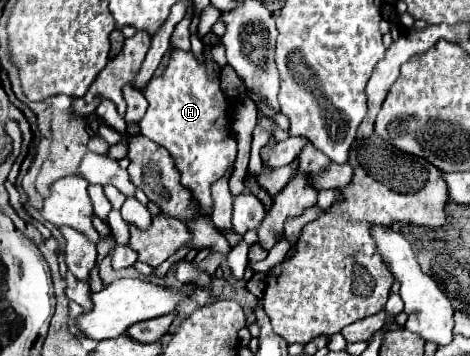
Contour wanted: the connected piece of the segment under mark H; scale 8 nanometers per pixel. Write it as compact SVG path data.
M173 50L171 58L163 70L161 76L153 78L145 88L145 98L149 102L149 108L145 116L141 118L141 134L157 142L159 146L167 148L169 154L175 160L177 170L181 172L181 184L191 190L191 196L195 204L199 206L199 212L193 220L187 222L187 228L191 232L189 244L181 246L173 258L163 262L159 268L155 268L155 276L165 278L167 270L177 262L183 260L191 250L205 250L227 254L231 250L229 240L215 228L211 220L213 212L213 198L211 198L211 184L221 180L229 170L235 166L237 158L237 142L231 128L231 112L235 100L229 98L219 84L219 76L209 78L205 62L199 62L193 52L185 50Z

